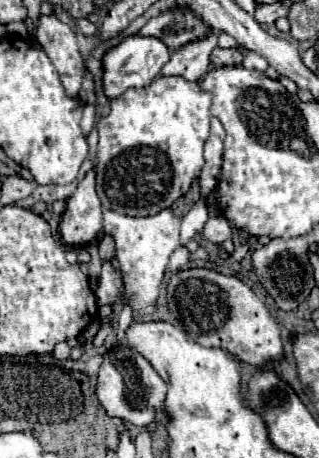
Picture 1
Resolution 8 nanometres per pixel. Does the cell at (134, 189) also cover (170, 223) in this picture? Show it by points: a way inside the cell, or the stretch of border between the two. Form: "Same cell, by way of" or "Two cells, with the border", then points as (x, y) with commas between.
Two cells, with the border (103, 209), (113, 210), (118, 212), (118, 214), (125, 214), (126, 216), (144, 217), (158, 214), (158, 212), (166, 208), (171, 208)

